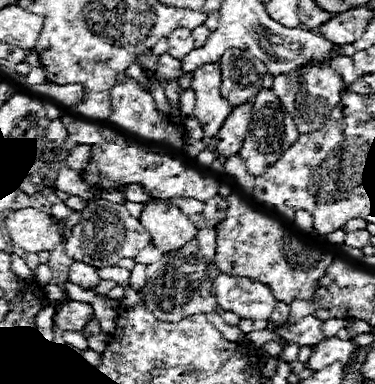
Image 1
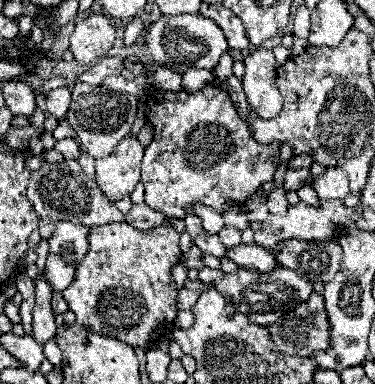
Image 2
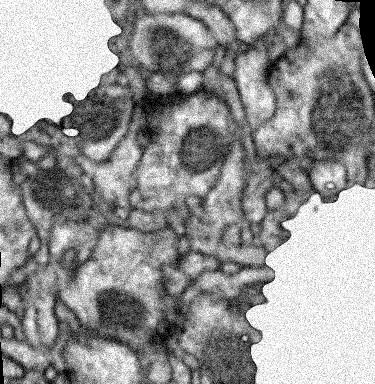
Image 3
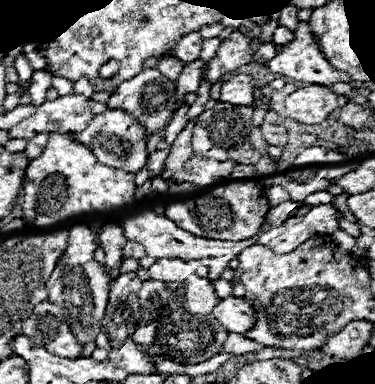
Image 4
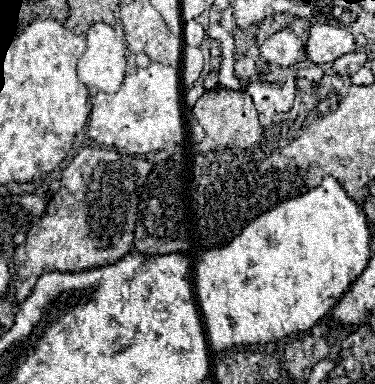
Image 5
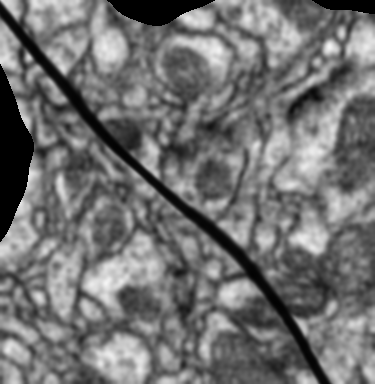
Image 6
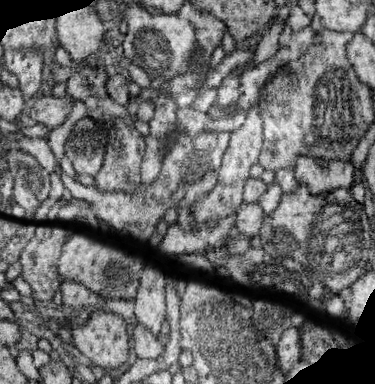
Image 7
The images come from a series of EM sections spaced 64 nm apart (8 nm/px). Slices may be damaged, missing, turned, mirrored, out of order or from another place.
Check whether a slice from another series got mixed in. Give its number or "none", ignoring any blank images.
5

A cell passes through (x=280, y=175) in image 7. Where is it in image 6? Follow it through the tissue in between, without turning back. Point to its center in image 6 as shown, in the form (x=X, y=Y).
(x=308, y=210)

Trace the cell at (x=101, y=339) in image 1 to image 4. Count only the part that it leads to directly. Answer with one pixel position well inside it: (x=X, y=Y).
(x=209, y=47)

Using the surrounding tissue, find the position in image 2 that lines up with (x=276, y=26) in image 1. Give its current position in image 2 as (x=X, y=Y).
(x=370, y=283)

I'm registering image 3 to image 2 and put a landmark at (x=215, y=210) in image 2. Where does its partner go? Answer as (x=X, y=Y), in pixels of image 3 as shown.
(x=214, y=211)

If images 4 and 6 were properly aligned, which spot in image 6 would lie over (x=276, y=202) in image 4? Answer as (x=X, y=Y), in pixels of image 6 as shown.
(x=223, y=114)

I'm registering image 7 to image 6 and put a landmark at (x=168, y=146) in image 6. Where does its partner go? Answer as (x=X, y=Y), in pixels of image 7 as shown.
(x=147, y=134)

